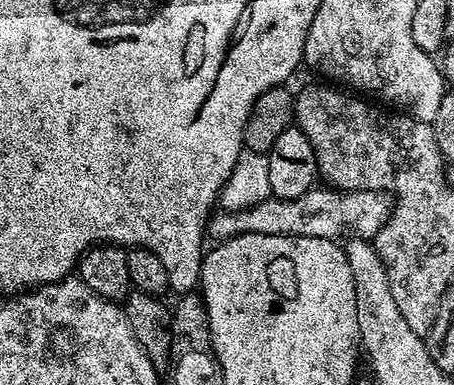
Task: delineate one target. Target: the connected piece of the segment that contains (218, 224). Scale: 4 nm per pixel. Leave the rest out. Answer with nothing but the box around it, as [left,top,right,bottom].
[206,185,389,241]

